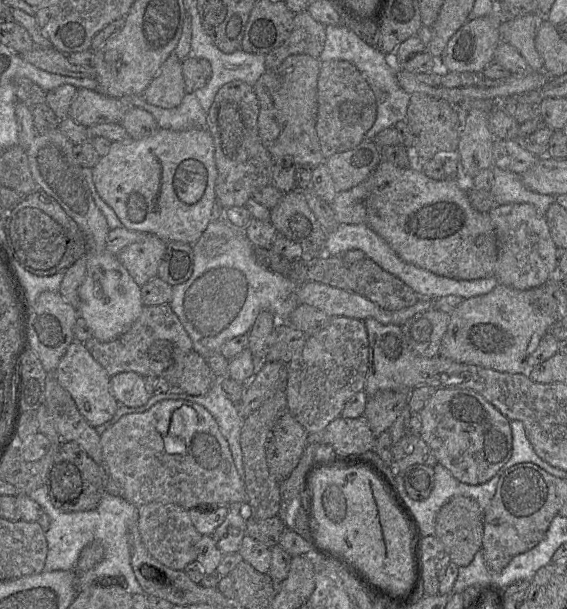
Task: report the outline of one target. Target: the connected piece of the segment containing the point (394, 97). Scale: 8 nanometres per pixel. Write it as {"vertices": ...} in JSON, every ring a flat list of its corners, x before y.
{"vertices":[[344,24,325,26,326,40,323,51,319,56,320,62,331,60,343,60,353,64,365,78,373,91,376,104,376,120,365,135,365,140,373,140,382,130,394,127,394,125,405,120,410,102,411,94,403,90,397,80,397,67,391,56,381,52,377,47,364,42,350,27]]}

